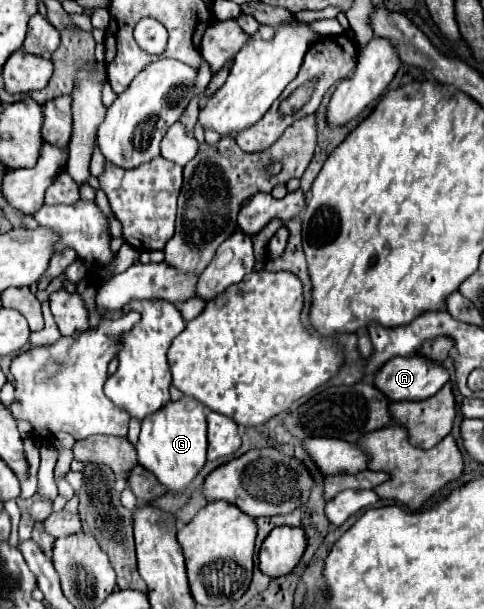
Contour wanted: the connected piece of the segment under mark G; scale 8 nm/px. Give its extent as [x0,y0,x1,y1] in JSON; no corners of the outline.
[136,396,206,494]

